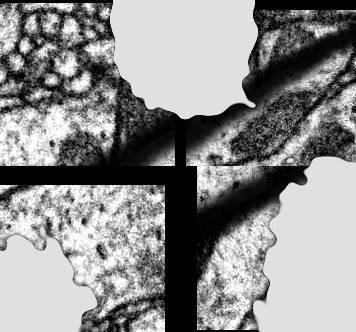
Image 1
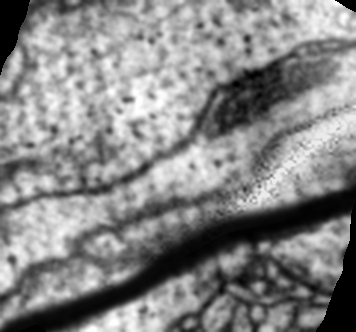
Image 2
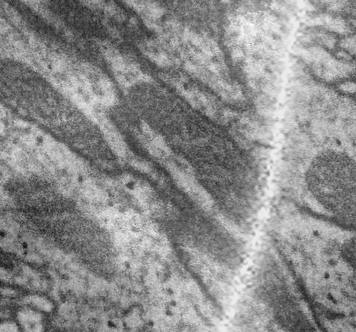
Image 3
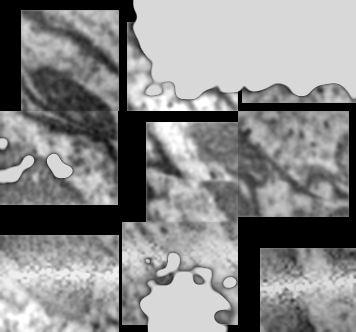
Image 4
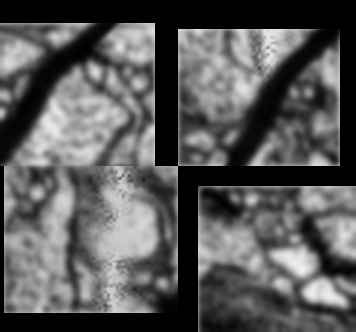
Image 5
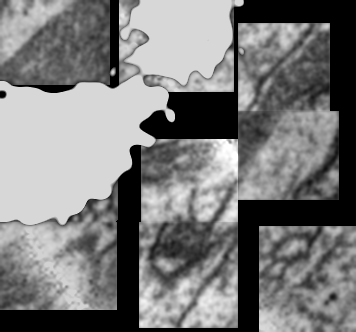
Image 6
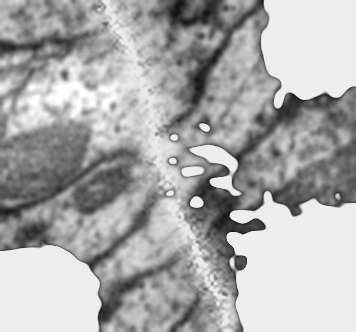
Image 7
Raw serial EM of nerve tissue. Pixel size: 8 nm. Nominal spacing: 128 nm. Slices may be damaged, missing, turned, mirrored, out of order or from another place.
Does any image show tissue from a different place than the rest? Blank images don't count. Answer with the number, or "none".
5

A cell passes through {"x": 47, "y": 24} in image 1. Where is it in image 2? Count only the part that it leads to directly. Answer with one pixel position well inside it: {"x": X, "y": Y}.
{"x": 241, "y": 330}

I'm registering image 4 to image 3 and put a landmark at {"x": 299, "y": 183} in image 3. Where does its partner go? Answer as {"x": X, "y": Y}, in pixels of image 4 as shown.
{"x": 332, "y": 167}

